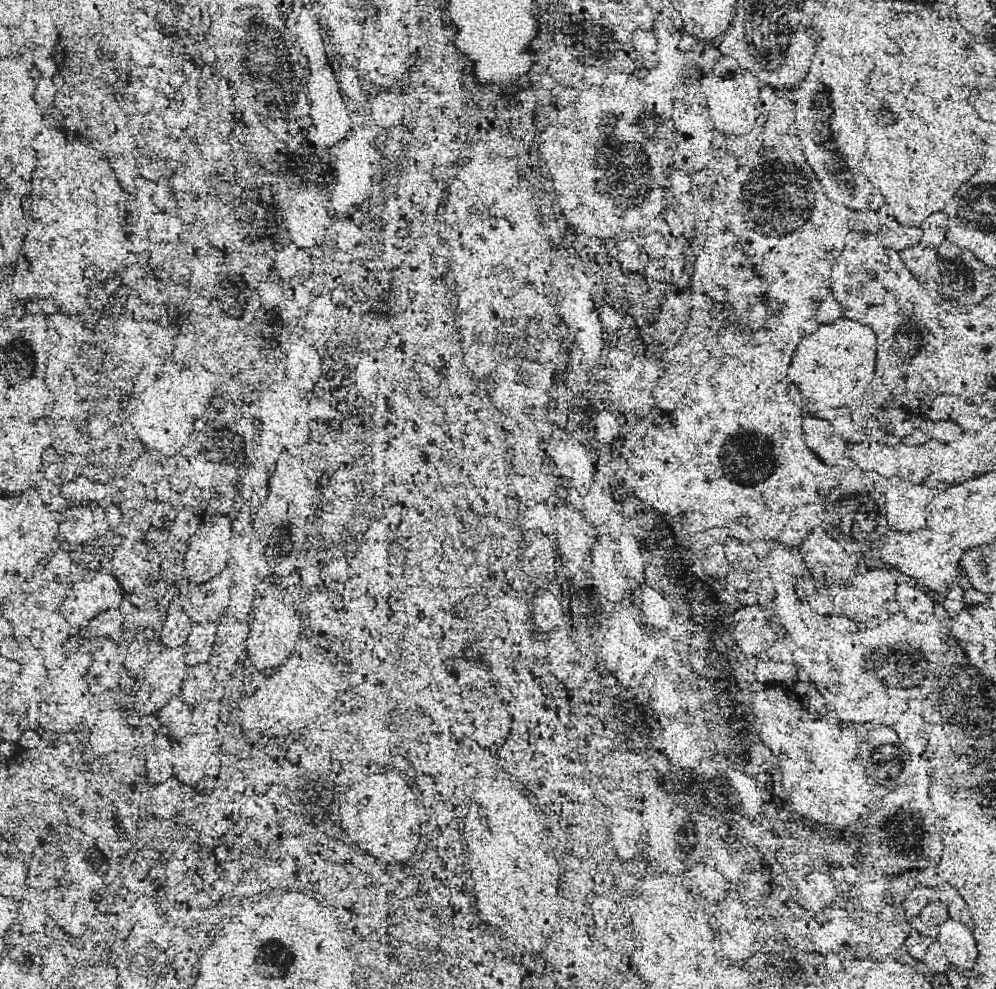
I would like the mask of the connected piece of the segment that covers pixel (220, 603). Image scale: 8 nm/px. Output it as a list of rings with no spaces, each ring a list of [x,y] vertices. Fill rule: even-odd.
[[[222,571],[204,583],[194,585],[188,583],[184,587],[180,603],[194,623],[204,625],[208,621],[218,621],[220,617],[226,615],[228,593],[230,593],[230,573]]]

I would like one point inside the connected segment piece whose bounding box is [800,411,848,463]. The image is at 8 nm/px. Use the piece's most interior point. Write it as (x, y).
(819, 436)

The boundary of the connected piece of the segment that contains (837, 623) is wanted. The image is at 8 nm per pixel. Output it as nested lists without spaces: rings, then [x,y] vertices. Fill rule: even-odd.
[[[832,613],[832,615],[826,617],[826,621],[828,621],[828,625],[830,625],[834,631],[838,631],[838,633],[850,633],[850,631],[856,629],[854,621],[850,621],[844,613]]]

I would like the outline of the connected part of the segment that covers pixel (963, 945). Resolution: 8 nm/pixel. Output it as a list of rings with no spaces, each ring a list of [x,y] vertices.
[[[946,919],[936,927],[936,941],[942,945],[948,963],[954,969],[970,971],[976,963],[978,951],[972,937],[972,927],[960,925],[954,919]]]

